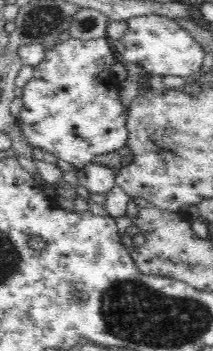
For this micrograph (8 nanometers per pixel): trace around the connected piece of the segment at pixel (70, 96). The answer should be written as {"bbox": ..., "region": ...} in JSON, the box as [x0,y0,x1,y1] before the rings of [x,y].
{"bbox":[17,38,129,170],"region":[[[74,38],[57,41],[53,47],[44,49],[41,63],[33,66],[33,75],[23,87],[23,105],[17,113],[19,133],[25,145],[53,155],[57,160],[69,163],[78,170],[92,164],[97,155],[116,153],[125,147],[129,131],[129,107],[121,97],[121,82],[113,74],[115,63],[124,63],[108,38],[81,39]]]}

